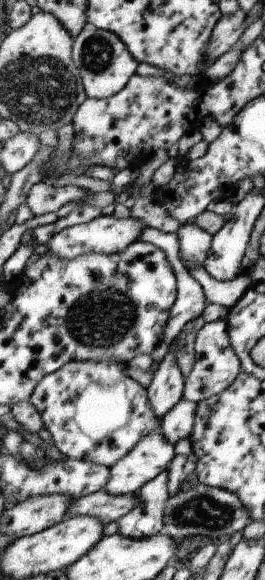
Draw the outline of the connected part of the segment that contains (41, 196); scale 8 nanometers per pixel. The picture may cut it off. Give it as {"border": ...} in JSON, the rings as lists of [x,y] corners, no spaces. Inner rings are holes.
{"border":[[[41,181],[30,190],[27,204],[32,209],[33,215],[39,216],[47,212],[57,212],[65,204],[79,202],[87,195],[85,188],[74,185],[57,187],[47,181]]]}

